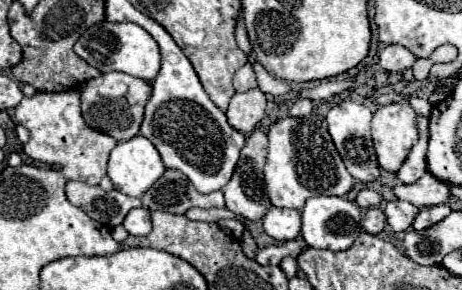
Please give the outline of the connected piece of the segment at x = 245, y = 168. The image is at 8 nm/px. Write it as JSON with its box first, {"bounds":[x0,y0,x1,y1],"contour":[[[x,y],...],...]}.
{"bounds":[223,127,271,221],"contour":[[[255,127],[255,131],[247,137],[247,143],[241,149],[241,159],[235,167],[231,181],[223,189],[227,209],[245,221],[259,221],[267,213],[267,209],[271,207],[267,187],[263,181],[263,165],[265,165],[265,157],[267,157],[267,145],[269,145],[267,133],[261,127]]]}

